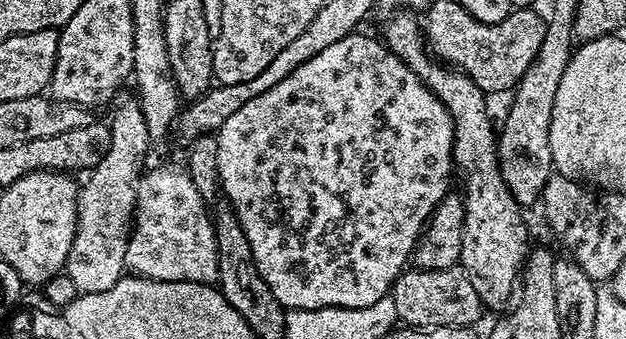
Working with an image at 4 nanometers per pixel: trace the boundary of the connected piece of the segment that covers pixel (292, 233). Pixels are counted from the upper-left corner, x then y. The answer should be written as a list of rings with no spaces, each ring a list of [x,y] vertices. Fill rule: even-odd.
[[[355,33],[328,45],[328,49],[316,53],[312,61],[304,61],[300,69],[292,69],[284,81],[272,85],[268,93],[252,97],[252,101],[241,106],[224,125],[216,131],[219,145],[218,182],[225,202],[234,210],[244,234],[251,245],[252,257],[260,277],[268,281],[272,297],[280,305],[292,311],[324,309],[325,307],[343,307],[360,309],[376,305],[376,301],[389,296],[395,281],[411,262],[414,248],[422,238],[424,228],[430,216],[438,210],[438,204],[451,190],[454,171],[454,122],[448,109],[437,97],[423,85],[404,65],[396,53],[392,53],[381,38]]]

